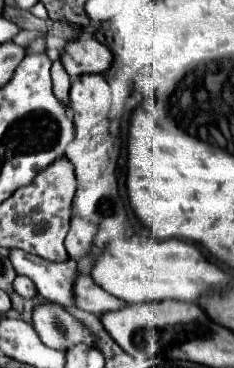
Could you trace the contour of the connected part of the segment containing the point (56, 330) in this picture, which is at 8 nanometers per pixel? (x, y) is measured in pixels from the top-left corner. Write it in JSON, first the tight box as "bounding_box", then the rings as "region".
{"bounding_box":[34,302,96,350],"region":[[[44,302],[34,310],[34,330],[40,340],[54,350],[68,350],[72,344],[86,342],[96,346],[90,330],[84,328],[76,318],[72,318],[60,304]]]}

